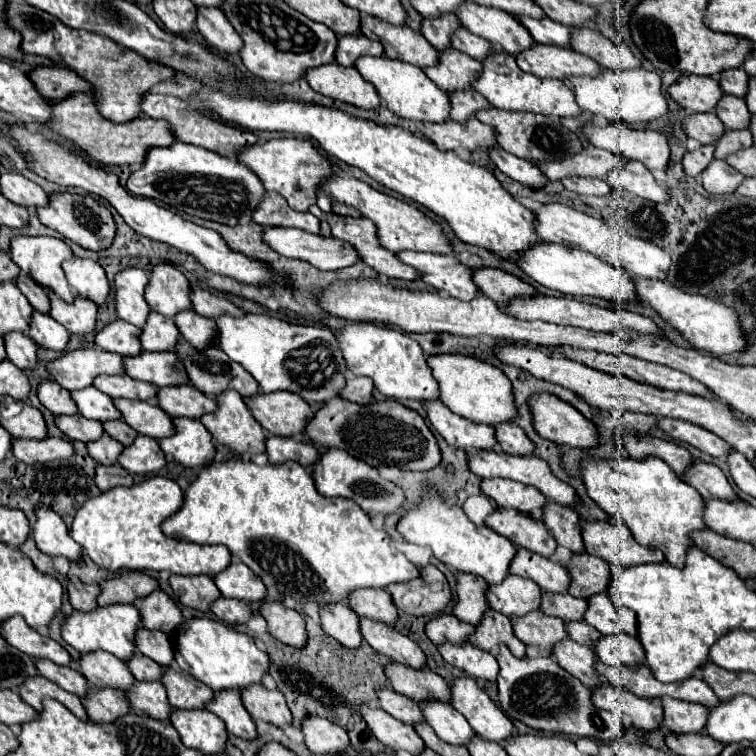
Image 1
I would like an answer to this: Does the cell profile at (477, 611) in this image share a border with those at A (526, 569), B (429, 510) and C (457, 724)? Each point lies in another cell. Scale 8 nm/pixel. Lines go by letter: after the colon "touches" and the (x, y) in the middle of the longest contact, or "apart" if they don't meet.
A: apart
B: touches (474, 574)
C: apart

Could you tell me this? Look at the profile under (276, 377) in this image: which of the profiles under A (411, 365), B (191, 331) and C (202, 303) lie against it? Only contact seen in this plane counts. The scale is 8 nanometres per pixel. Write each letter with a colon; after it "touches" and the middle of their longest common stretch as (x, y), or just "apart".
A: touches (341, 352)
B: touches (215, 328)
C: touches (220, 315)

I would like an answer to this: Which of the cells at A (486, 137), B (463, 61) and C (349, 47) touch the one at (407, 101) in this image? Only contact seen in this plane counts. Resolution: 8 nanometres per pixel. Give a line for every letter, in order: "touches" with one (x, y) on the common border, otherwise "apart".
A: touches (436, 122)
B: touches (434, 82)
C: touches (368, 55)

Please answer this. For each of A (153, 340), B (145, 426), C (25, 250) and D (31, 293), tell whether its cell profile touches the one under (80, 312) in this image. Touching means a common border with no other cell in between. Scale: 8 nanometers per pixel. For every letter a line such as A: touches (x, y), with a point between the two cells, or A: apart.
A: apart
B: apart
C: touches (61, 297)
D: touches (49, 301)

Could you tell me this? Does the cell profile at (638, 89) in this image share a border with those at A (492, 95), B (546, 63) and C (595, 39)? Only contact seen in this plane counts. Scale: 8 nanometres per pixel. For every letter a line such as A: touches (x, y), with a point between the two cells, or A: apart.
A: touches (574, 94)
B: touches (585, 75)
C: touches (621, 69)

